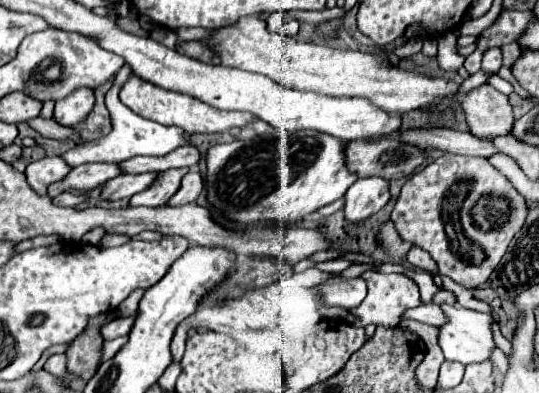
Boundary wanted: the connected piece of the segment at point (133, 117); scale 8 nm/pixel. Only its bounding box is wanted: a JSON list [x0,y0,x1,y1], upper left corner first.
[61,65,189,167]

